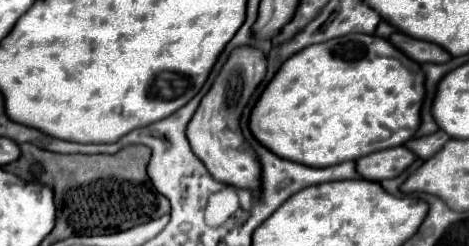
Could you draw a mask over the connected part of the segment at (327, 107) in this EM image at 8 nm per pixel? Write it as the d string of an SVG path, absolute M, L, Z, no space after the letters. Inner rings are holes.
M351 33L339 39L331 39L325 43L317 43L311 45L299 53L295 53L291 59L287 59L281 69L277 71L277 75L269 81L269 85L265 87L265 91L261 93L255 109L251 111L251 119L249 119L249 127L255 135L257 141L261 141L265 147L271 147L277 155L283 155L285 159L295 159L295 163L307 163L311 167L329 167L329 165L337 165L343 161L355 161L363 155L375 153L375 151L383 151L389 147L399 147L405 145L419 129L421 125L421 107L425 101L425 73L421 69L421 65L413 59L409 59L403 51L399 51L395 45L391 45L391 41L377 37L377 35L361 35L361 33Z

